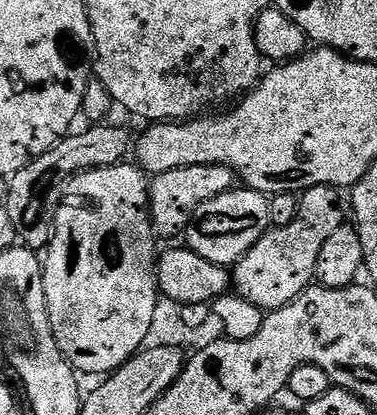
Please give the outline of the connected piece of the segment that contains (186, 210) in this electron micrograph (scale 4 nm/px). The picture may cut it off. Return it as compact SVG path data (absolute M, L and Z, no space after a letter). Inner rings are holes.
M221 164L190 166L155 173L150 180L150 215L153 229L164 236L172 236L180 231L183 233L196 217L196 211L206 206L210 198L218 198L218 194L232 191L232 179L234 180L232 169Z

